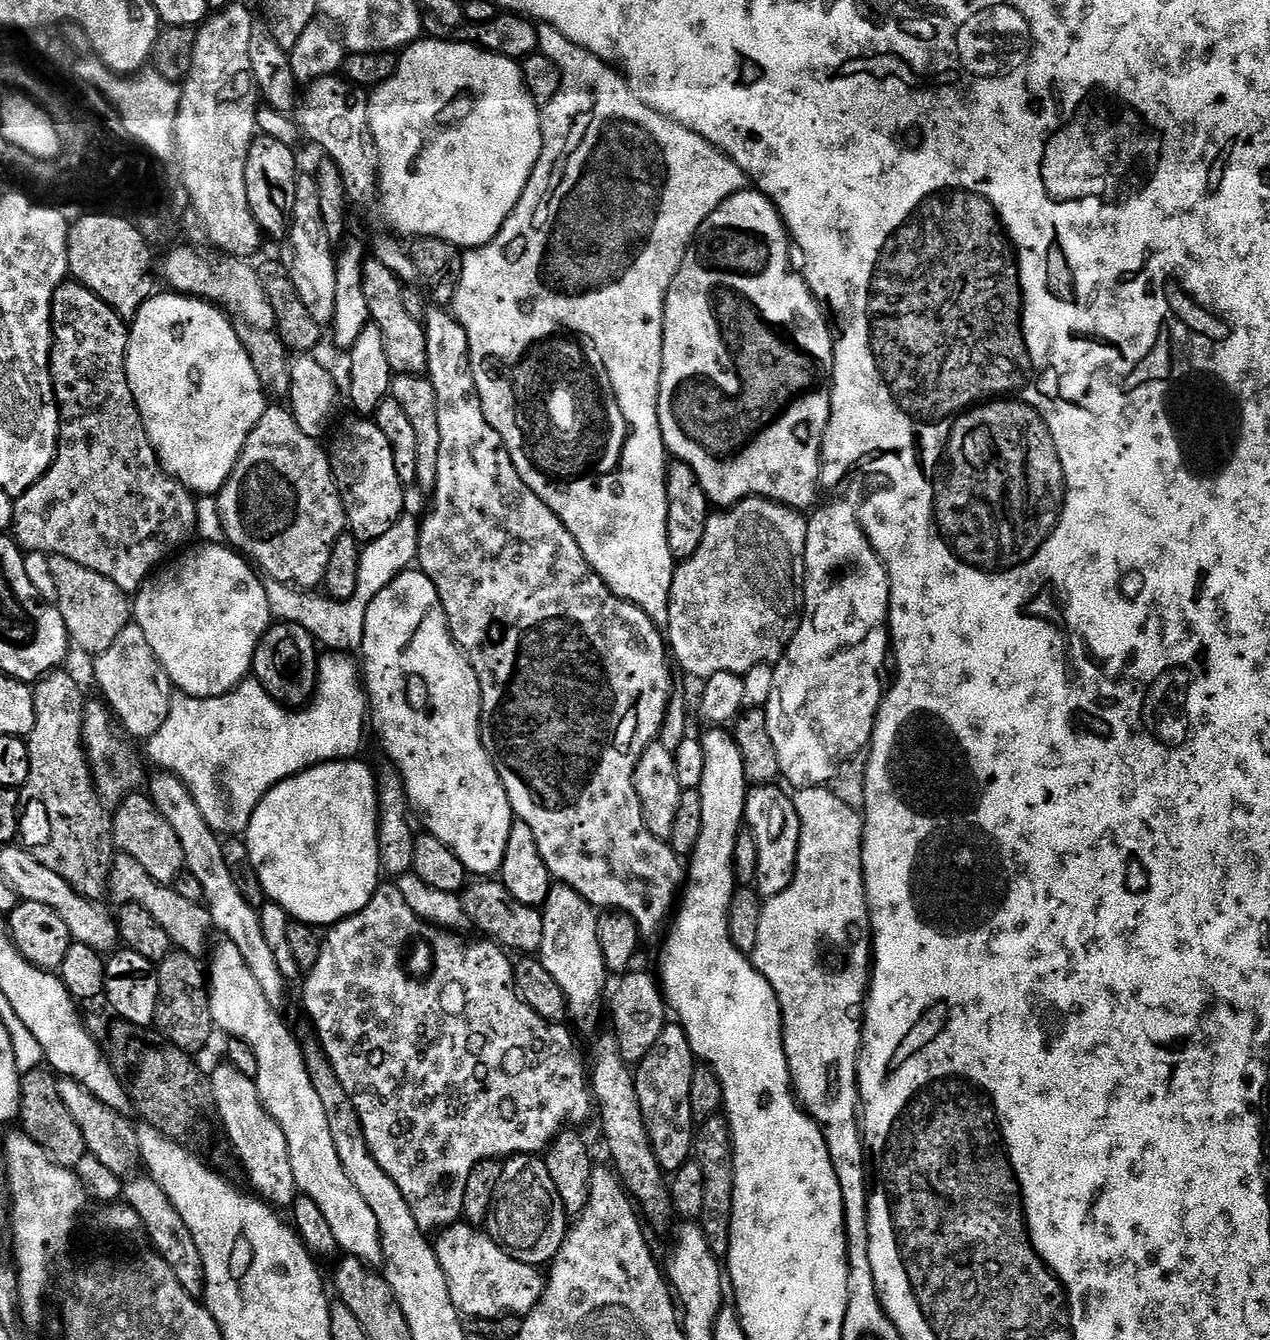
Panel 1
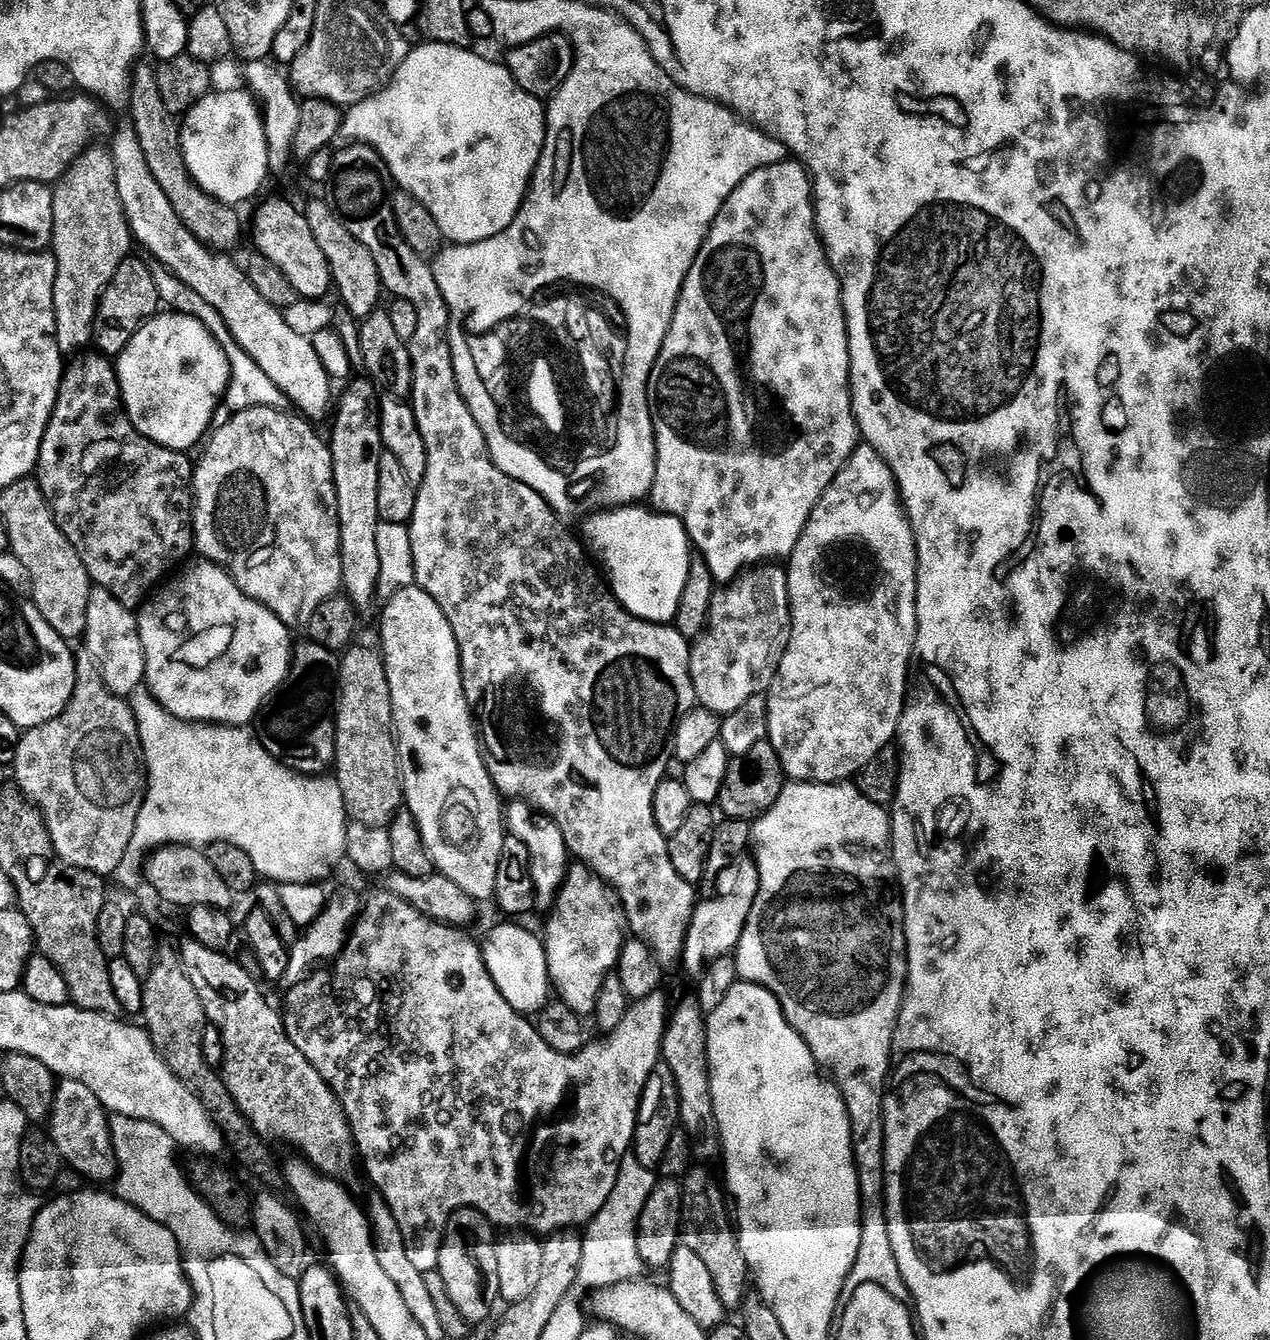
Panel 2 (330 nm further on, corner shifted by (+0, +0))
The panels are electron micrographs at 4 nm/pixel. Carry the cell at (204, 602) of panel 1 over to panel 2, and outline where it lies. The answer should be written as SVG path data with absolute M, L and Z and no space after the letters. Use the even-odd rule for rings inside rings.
M201 559L199 563L200 564L189 563L183 570L177 571L175 575L139 609L138 619L140 621L140 633L142 634L142 650L146 652L146 674L144 675L146 686L152 691L156 701L160 703L167 712L183 720L195 720L198 724L248 726L255 721L257 716L261 715L262 709L279 693L281 686L284 684L288 667L292 664L294 640L288 637L291 636L290 629L288 629L274 613L266 610L266 606L254 602L254 598L242 594L242 590L236 585L236 579L234 579L226 569L221 568L219 564L212 564L206 559Z

